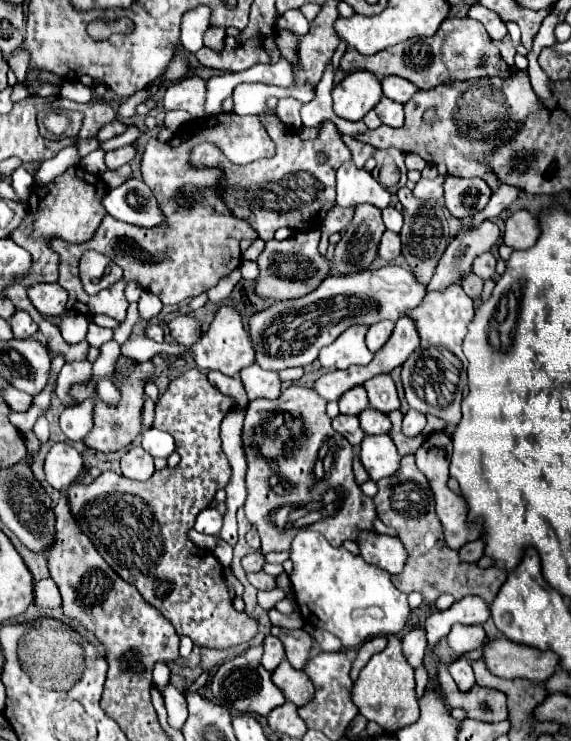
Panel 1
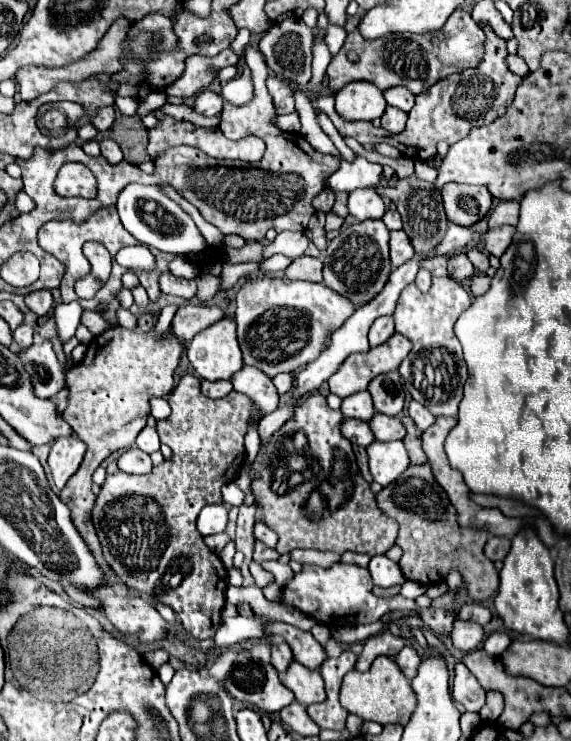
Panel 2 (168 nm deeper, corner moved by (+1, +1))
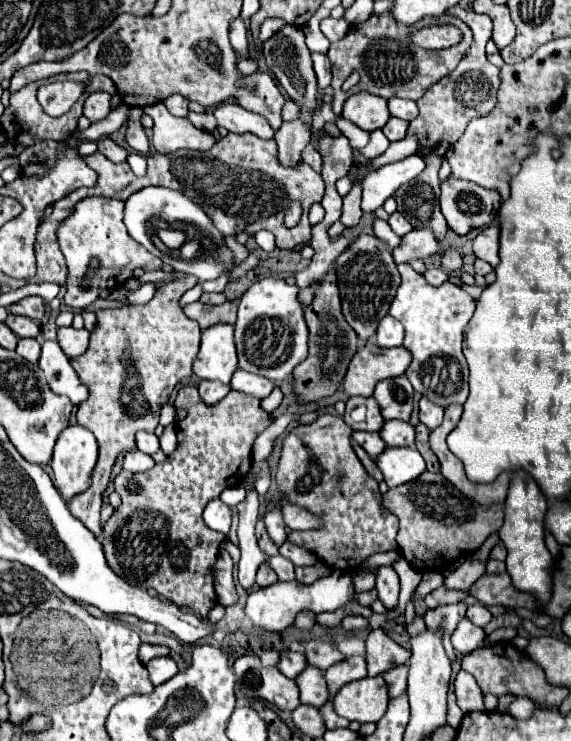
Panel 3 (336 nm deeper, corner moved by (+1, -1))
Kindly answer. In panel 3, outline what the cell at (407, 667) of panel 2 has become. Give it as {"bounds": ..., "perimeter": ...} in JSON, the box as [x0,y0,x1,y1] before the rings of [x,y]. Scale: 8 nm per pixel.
{"bounds":[383,664,409,698],"perimeter":[[[403,664],[403,666],[393,666],[391,670],[387,670],[383,676],[385,676],[385,682],[389,686],[389,692],[391,692],[391,698],[395,696],[401,696],[407,688],[407,672],[409,672],[409,666]]]}

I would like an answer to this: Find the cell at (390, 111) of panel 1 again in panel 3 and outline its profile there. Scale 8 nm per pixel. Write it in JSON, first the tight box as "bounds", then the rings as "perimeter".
{"bounds":[383,118,409,142],"perimeter":[[[389,118],[389,122],[383,126],[383,134],[385,134],[391,142],[403,140],[405,134],[407,134],[407,126],[409,126],[409,122],[405,122],[405,120],[401,120],[401,118]]]}

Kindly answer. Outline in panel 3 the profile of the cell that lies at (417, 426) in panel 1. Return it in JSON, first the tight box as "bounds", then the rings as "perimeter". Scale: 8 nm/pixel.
{"bounds":[419,398,443,430],"perimeter":[[[421,398],[419,400],[419,420],[429,428],[429,430],[435,430],[441,420],[443,420],[443,408],[441,406],[435,406],[433,402],[429,402],[427,398]]]}

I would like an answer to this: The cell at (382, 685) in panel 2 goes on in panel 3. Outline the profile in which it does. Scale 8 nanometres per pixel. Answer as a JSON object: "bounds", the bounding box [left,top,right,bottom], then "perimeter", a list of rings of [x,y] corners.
{"bounds":[335,674,389,722],"perimeter":[[[383,674],[375,678],[361,678],[345,684],[335,694],[335,712],[347,720],[379,722],[389,706],[389,690]]]}

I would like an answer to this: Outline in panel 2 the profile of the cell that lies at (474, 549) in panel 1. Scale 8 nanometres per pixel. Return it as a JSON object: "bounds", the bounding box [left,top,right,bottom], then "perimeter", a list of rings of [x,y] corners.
{"bounds":[485,538,511,560],"perimeter":[[[489,538],[487,540],[487,546],[485,546],[485,556],[489,558],[489,560],[503,560],[505,556],[507,556],[507,552],[509,552],[509,548],[511,548],[511,540],[509,538]]]}

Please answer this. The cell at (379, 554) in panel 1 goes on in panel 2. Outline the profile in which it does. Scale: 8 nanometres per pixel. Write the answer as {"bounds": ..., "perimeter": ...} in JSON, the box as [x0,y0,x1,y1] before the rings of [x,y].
{"bounds":[369,556,403,588],"perimeter":[[[373,556],[369,562],[369,572],[375,586],[391,588],[403,584],[401,568],[395,562],[391,562],[387,556]]]}

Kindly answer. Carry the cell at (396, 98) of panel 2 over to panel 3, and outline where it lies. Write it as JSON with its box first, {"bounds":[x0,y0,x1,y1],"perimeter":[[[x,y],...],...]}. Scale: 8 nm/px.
{"bounds":[389,98,417,120],"perimeter":[[[391,98],[389,100],[389,112],[391,116],[397,116],[401,120],[413,120],[417,116],[417,104],[413,100],[405,100],[405,98]]]}

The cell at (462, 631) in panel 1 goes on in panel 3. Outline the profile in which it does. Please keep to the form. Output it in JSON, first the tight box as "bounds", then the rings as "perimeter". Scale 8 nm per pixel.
{"bounds":[451,618,485,654],"perimeter":[[[463,618],[457,626],[457,630],[453,632],[451,636],[451,642],[453,642],[453,648],[459,652],[459,654],[469,654],[473,650],[477,650],[485,640],[485,632],[483,628],[475,626],[473,622],[469,622],[467,618]]]}

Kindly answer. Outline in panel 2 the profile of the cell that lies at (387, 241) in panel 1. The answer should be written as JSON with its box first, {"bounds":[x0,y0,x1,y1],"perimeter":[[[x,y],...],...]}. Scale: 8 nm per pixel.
{"bounds":[391,230,415,268],"perimeter":[[[399,230],[399,232],[391,232],[391,264],[397,268],[399,264],[405,264],[407,260],[411,260],[411,256],[415,256],[415,248],[409,240],[409,236]]]}

